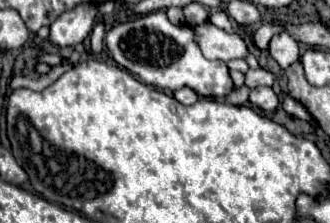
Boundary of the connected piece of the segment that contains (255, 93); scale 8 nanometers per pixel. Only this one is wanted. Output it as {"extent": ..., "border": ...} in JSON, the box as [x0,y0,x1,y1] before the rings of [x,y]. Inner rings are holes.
{"extent":[249,87,279,111],"border":[[[255,87],[249,93],[249,103],[261,111],[275,111],[279,105],[279,99],[271,87]]]}

